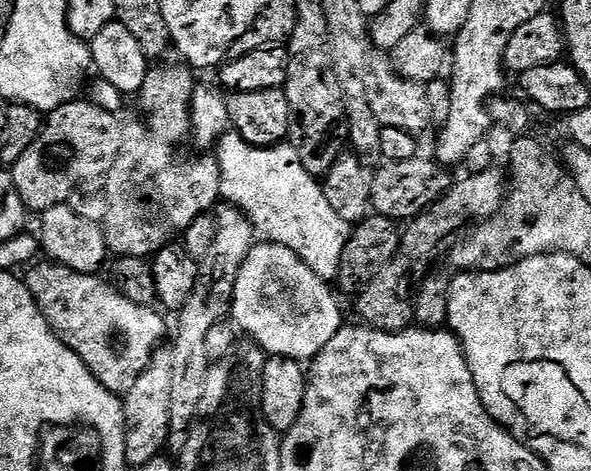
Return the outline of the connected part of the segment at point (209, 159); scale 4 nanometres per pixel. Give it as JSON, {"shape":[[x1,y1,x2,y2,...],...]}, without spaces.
{"shape":[[165,64,162,68,150,67,146,76,143,78,142,86,139,91,139,98,141,98,141,108,149,115,149,129,142,134,138,140,133,140,117,157,112,157,113,165,109,168,109,173,105,176,105,188,103,187,103,195,105,198,105,208,99,221,101,234,105,240,105,247,114,257,136,256,142,258,152,257,153,253,158,252,161,248,166,247,170,243,169,240,173,235,181,234,186,228,195,222,197,216,208,213,210,209,218,203,221,196,221,168,217,165,216,155,209,154,209,156,201,156,198,160,184,160,183,157,177,156,176,144,180,142,184,136,187,136,187,125,190,123,191,103,193,100,193,89,195,81,193,81,194,73,188,67,177,64]]}

